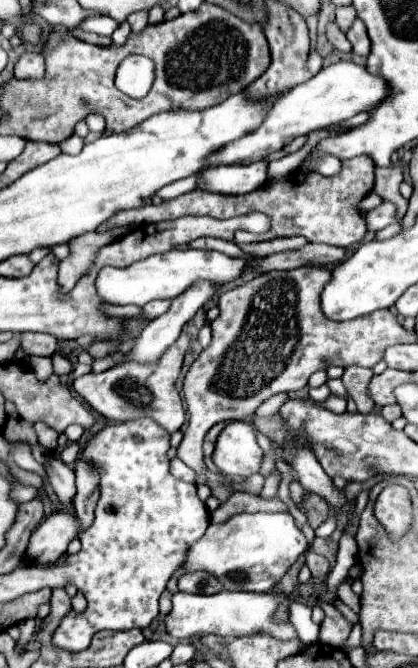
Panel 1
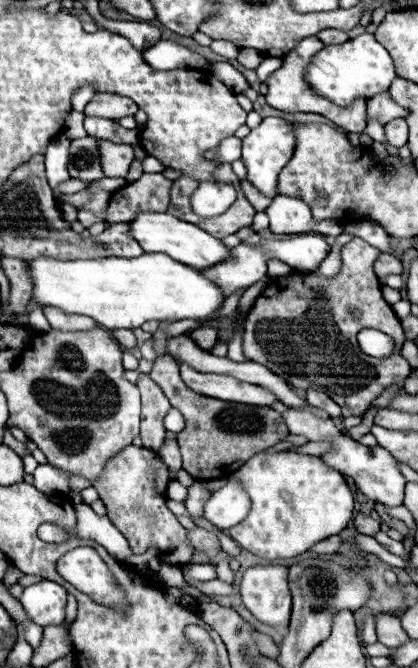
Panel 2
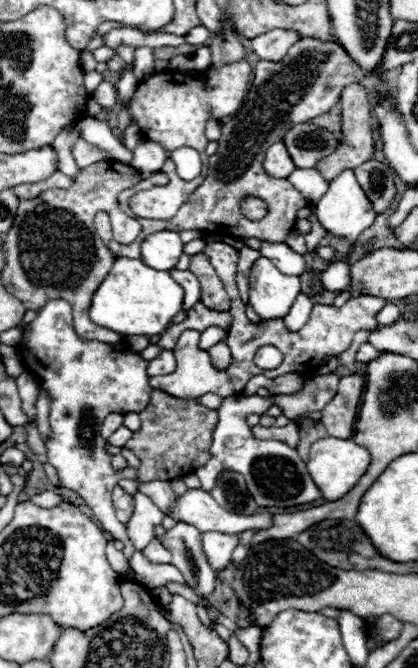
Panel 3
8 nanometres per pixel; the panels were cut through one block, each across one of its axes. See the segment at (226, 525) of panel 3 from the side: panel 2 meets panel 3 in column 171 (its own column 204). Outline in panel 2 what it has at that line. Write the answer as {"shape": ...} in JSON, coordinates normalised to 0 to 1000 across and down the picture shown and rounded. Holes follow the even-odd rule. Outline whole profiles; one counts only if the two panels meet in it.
{"shape":[[[550,713],[541,725],[526,734],[517,734],[488,757],[488,772],[526,793],[545,793],[574,784],[593,772],[593,766],[598,746],[565,713]]]}

